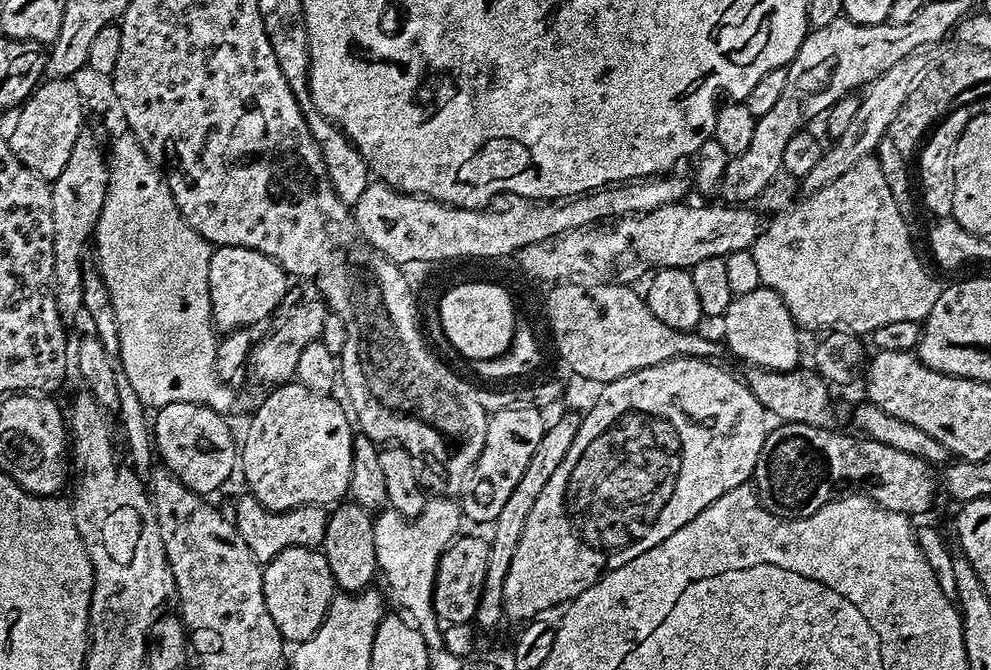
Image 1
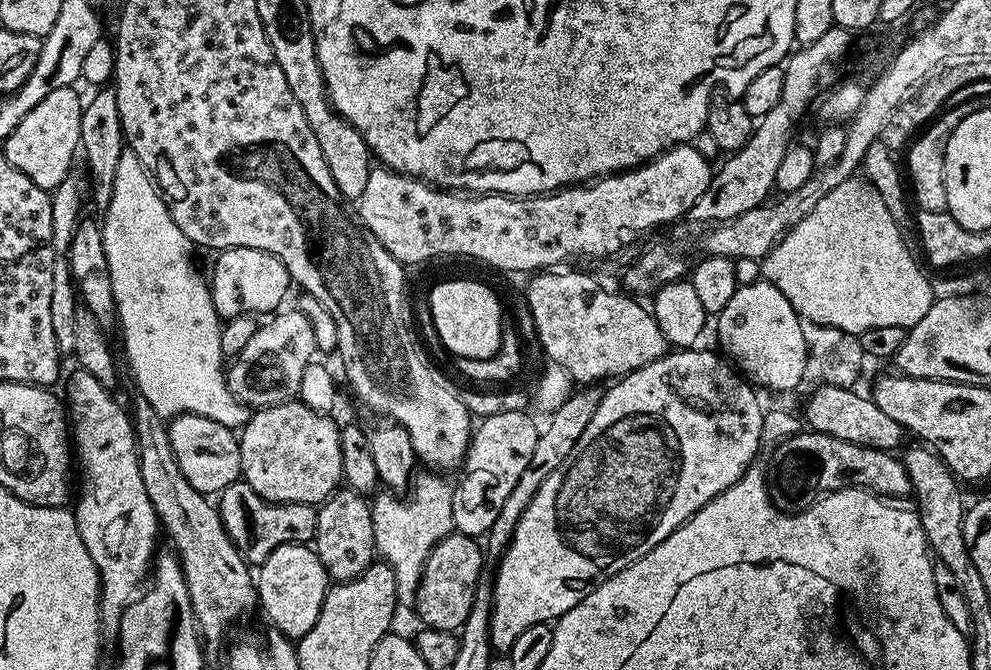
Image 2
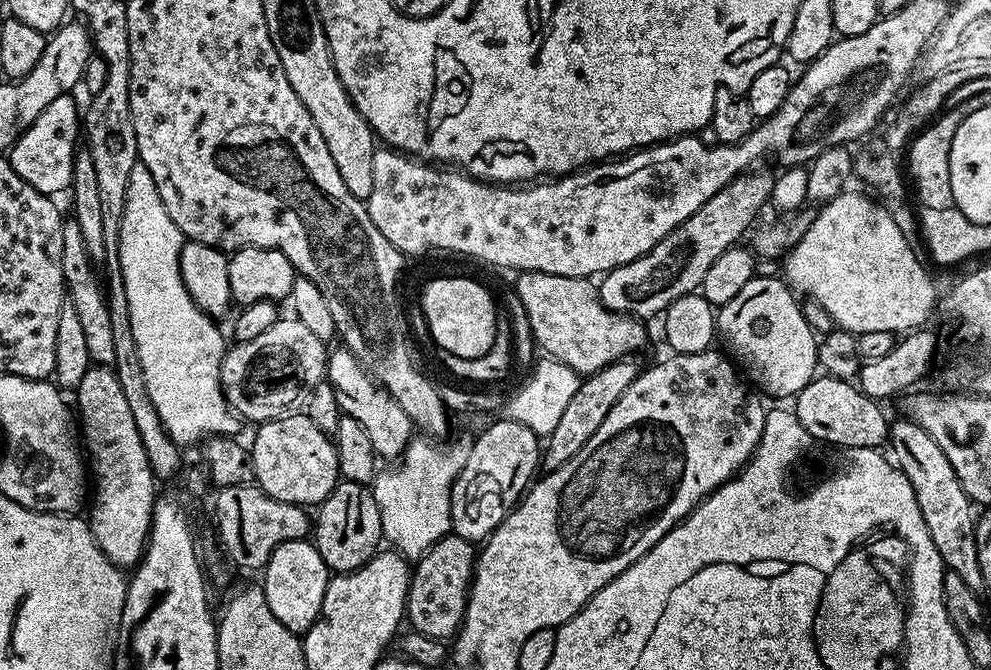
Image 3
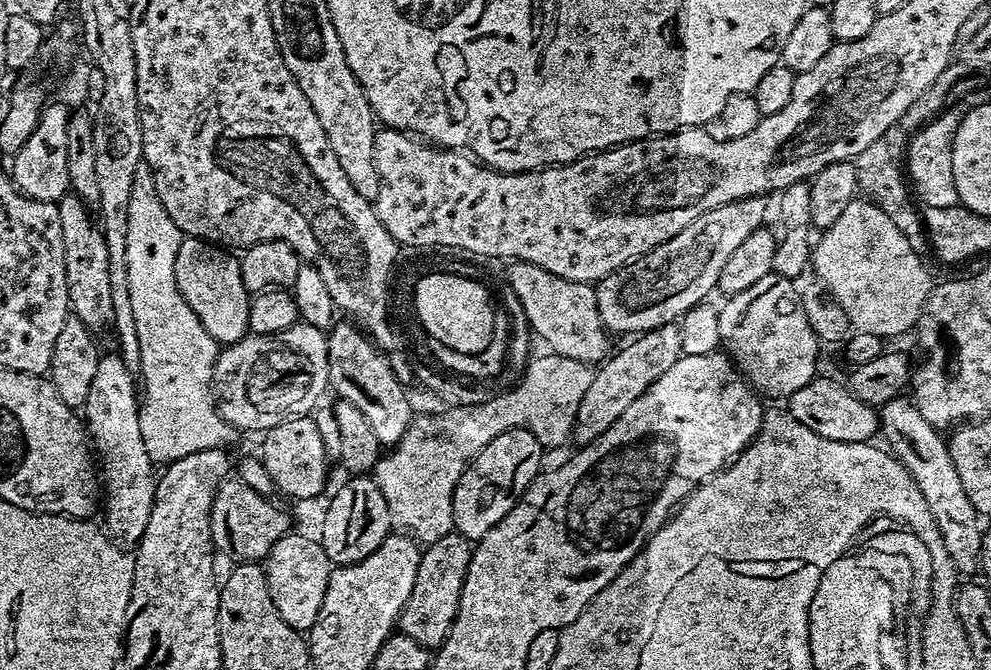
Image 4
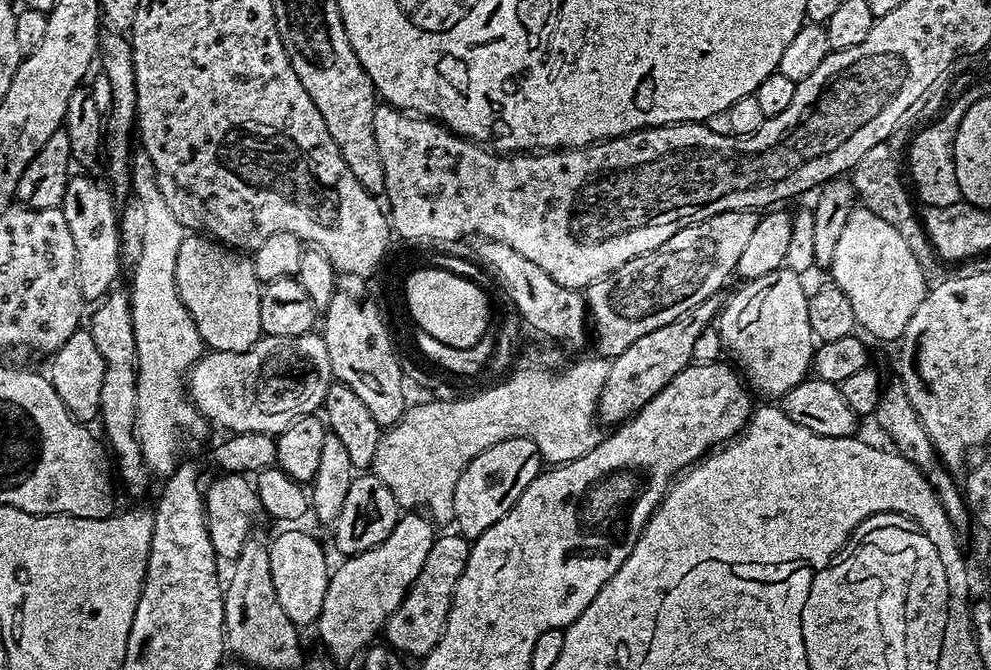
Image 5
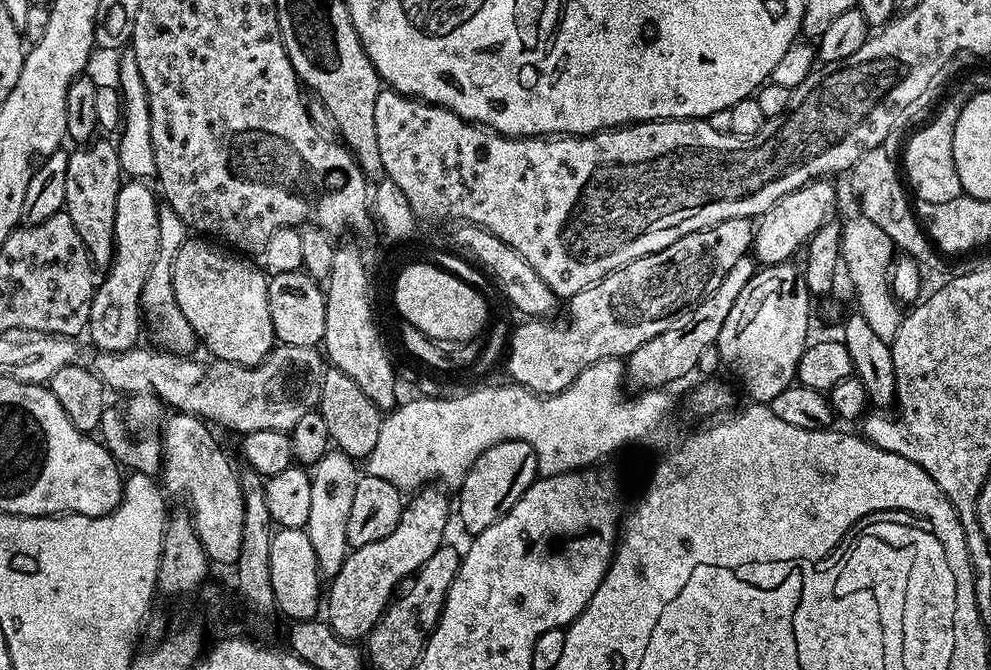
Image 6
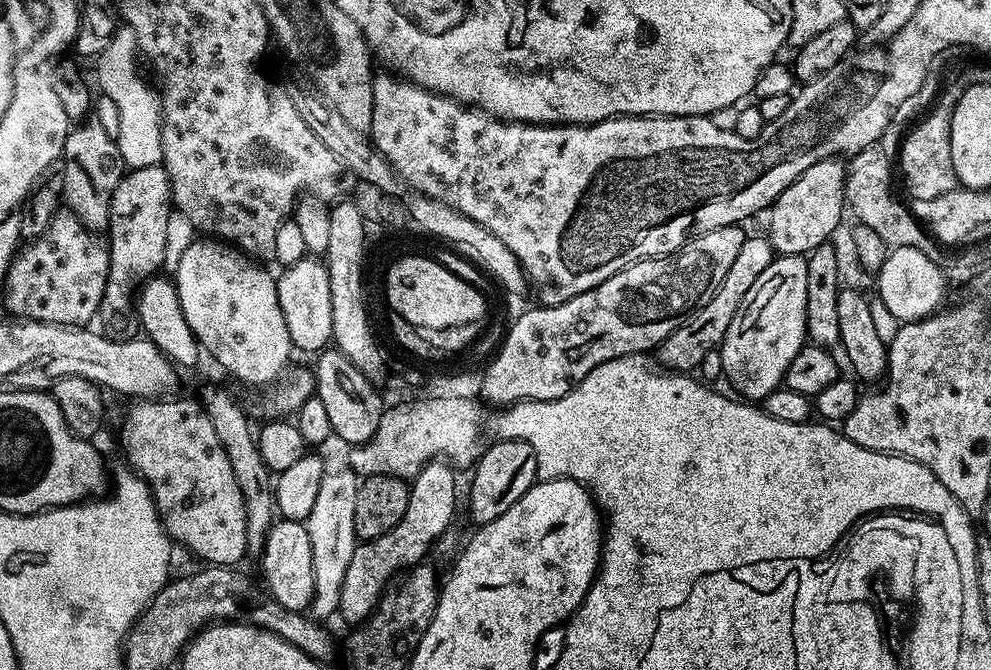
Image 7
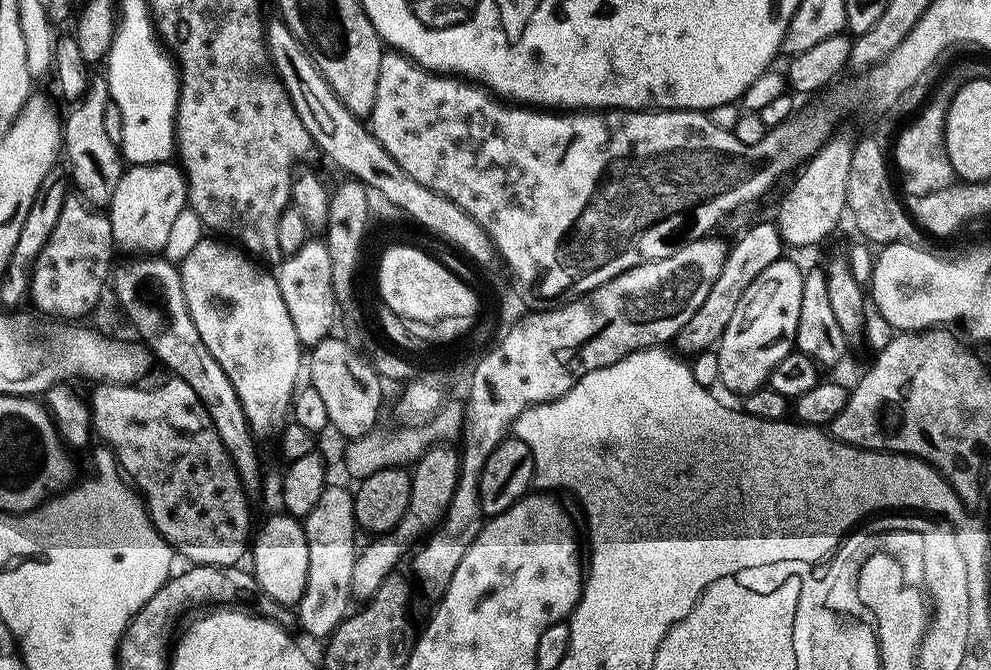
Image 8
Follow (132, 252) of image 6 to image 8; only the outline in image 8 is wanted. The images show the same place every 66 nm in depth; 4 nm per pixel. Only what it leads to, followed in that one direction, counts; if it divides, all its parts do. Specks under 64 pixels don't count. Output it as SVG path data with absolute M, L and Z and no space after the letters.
M170 162L131 165L120 176L106 208L113 243L130 252L128 254L148 256L161 253L169 242L172 224L186 207L187 180L177 165Z

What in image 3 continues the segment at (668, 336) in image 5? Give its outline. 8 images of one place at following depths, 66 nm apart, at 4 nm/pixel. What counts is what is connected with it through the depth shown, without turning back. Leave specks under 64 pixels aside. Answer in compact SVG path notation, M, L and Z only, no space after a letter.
M625 358L618 363L604 367L601 371L591 373L581 381L573 398L570 398L569 405L563 410L558 426L547 439L548 446L546 448L545 445L542 458L542 466L545 471L559 469L597 432L598 426L606 419L609 410L613 408L634 379L639 376L640 368L632 362L634 361Z

